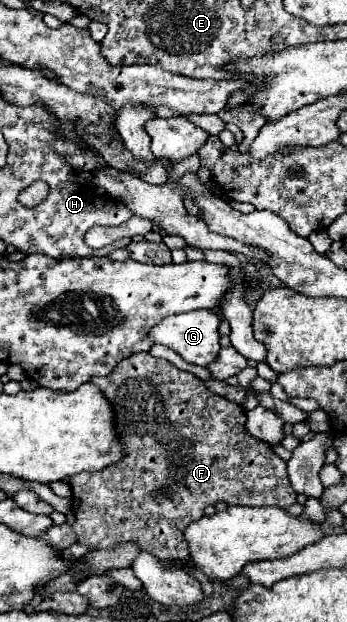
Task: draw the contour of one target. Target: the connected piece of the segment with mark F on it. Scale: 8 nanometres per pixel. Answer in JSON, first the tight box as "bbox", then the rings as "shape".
{"bbox":[70,352,296,564],"shape":[[[138,352],[122,360],[108,376],[94,376],[90,382],[102,390],[112,406],[124,458],[100,472],[70,478],[72,512],[76,516],[72,530],[78,536],[78,544],[90,550],[106,550],[116,544],[136,542],[140,550],[174,564],[184,564],[190,556],[182,532],[186,524],[202,518],[202,510],[208,504],[224,500],[240,506],[286,508],[296,502],[296,492],[286,474],[286,462],[278,458],[268,444],[254,440],[254,436],[246,432],[242,406],[212,394],[194,374],[182,372],[168,360],[154,358],[148,352]]]}

